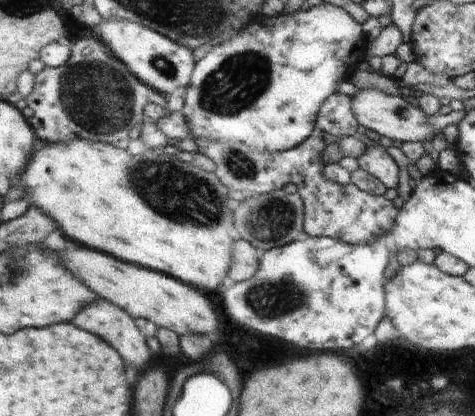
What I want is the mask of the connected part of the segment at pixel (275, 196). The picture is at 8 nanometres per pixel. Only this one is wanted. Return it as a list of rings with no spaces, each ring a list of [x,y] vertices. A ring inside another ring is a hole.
[[[282,188],[259,195],[251,195],[243,202],[237,203],[235,212],[235,230],[245,242],[255,248],[267,251],[271,248],[282,247],[305,235],[303,230],[304,204],[297,192],[288,194]]]

